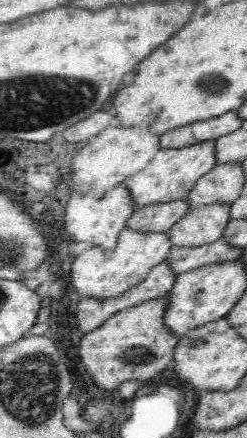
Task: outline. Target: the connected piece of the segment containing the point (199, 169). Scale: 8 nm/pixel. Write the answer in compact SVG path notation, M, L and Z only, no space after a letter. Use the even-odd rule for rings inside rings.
M215 139L184 145L183 148L161 148L139 172L124 180L133 197L134 210L143 208L144 205L185 199L195 183L213 170L215 165Z

